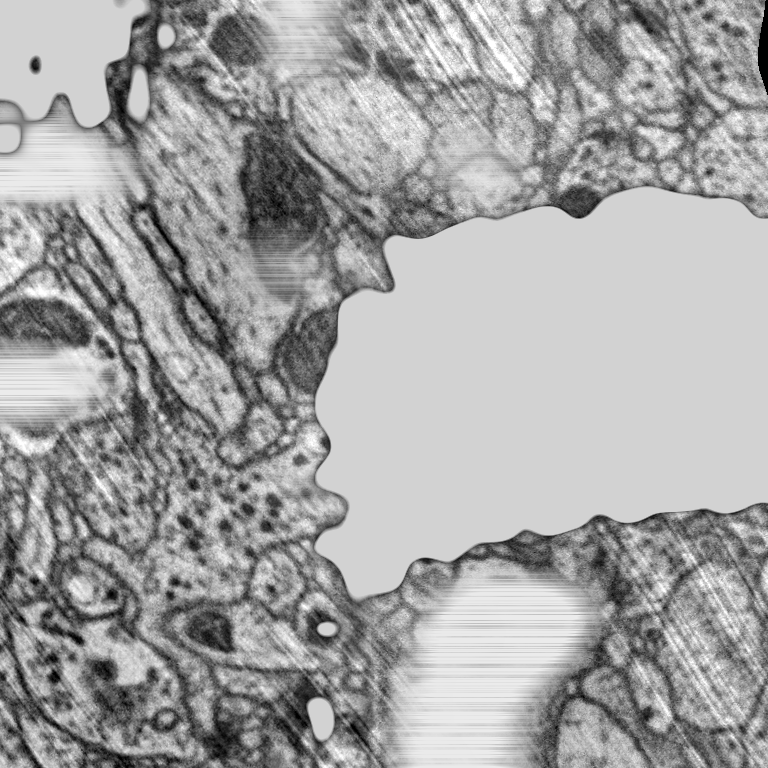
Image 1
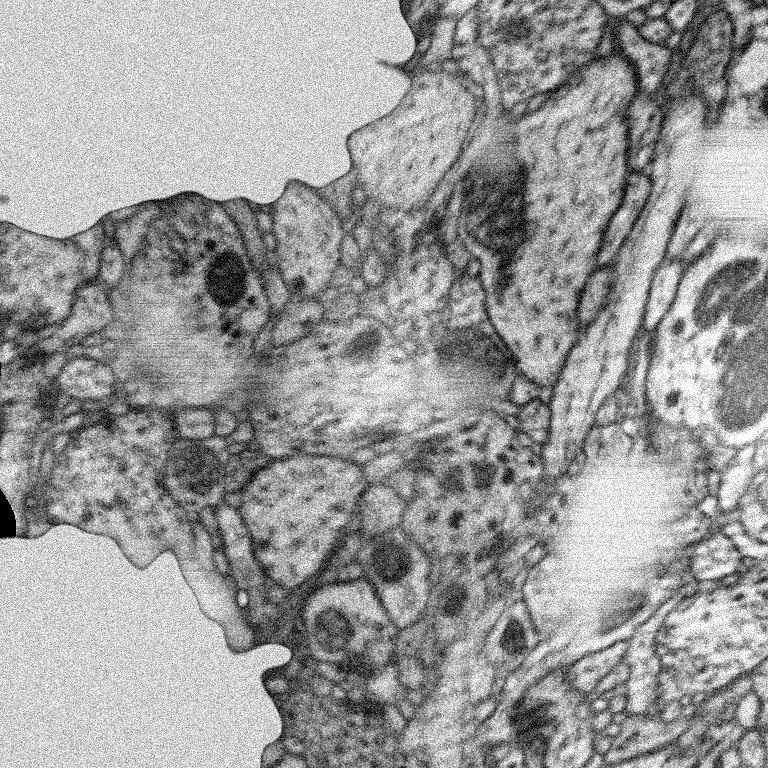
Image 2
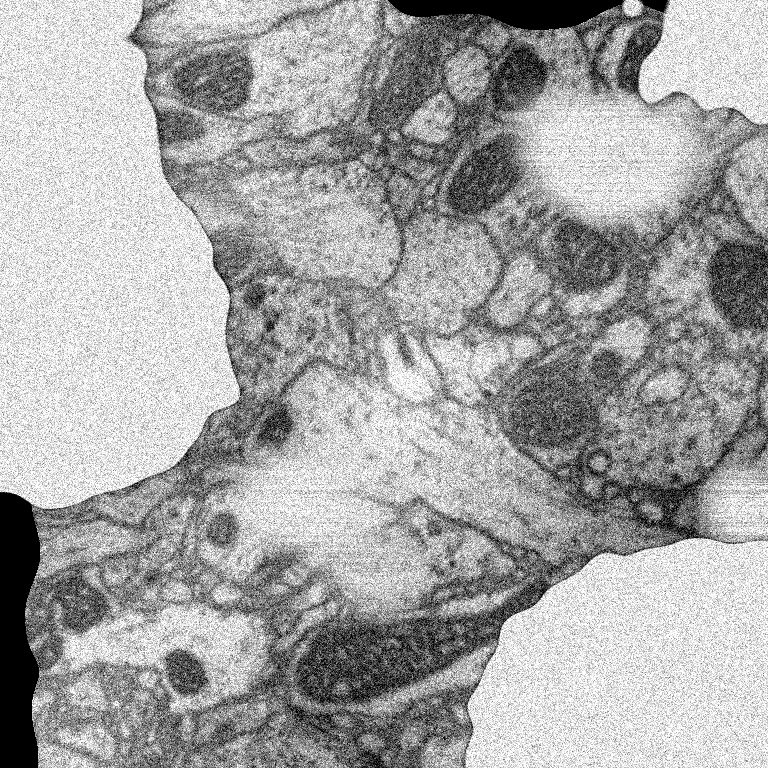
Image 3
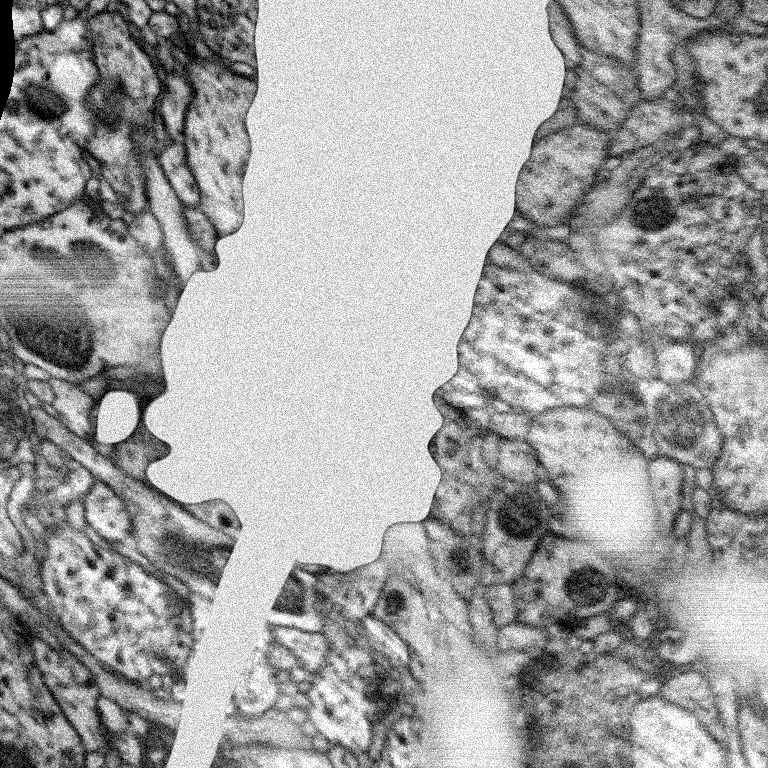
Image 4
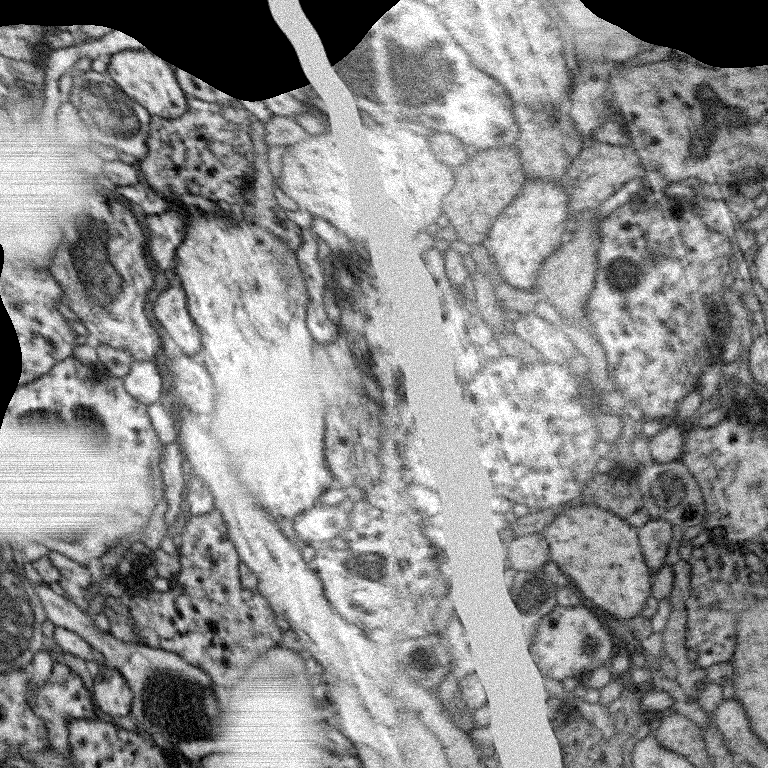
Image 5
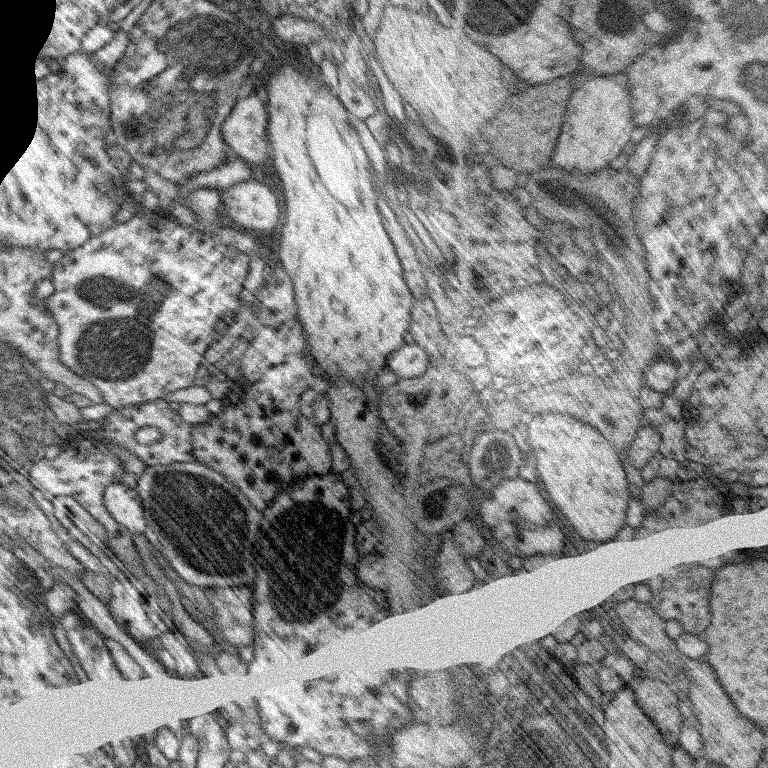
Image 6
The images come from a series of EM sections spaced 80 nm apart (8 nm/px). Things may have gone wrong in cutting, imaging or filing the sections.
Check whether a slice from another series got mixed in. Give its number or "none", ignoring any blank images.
3

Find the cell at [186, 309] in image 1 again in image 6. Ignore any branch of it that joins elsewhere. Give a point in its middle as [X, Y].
[257, 206]

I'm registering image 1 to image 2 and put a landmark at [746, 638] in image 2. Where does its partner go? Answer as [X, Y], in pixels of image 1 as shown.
[83, 705]

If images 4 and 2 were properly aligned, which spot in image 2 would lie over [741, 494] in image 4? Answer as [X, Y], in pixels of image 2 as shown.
[158, 541]

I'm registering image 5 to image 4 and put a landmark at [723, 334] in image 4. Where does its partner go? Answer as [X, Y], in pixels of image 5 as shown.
[711, 409]

